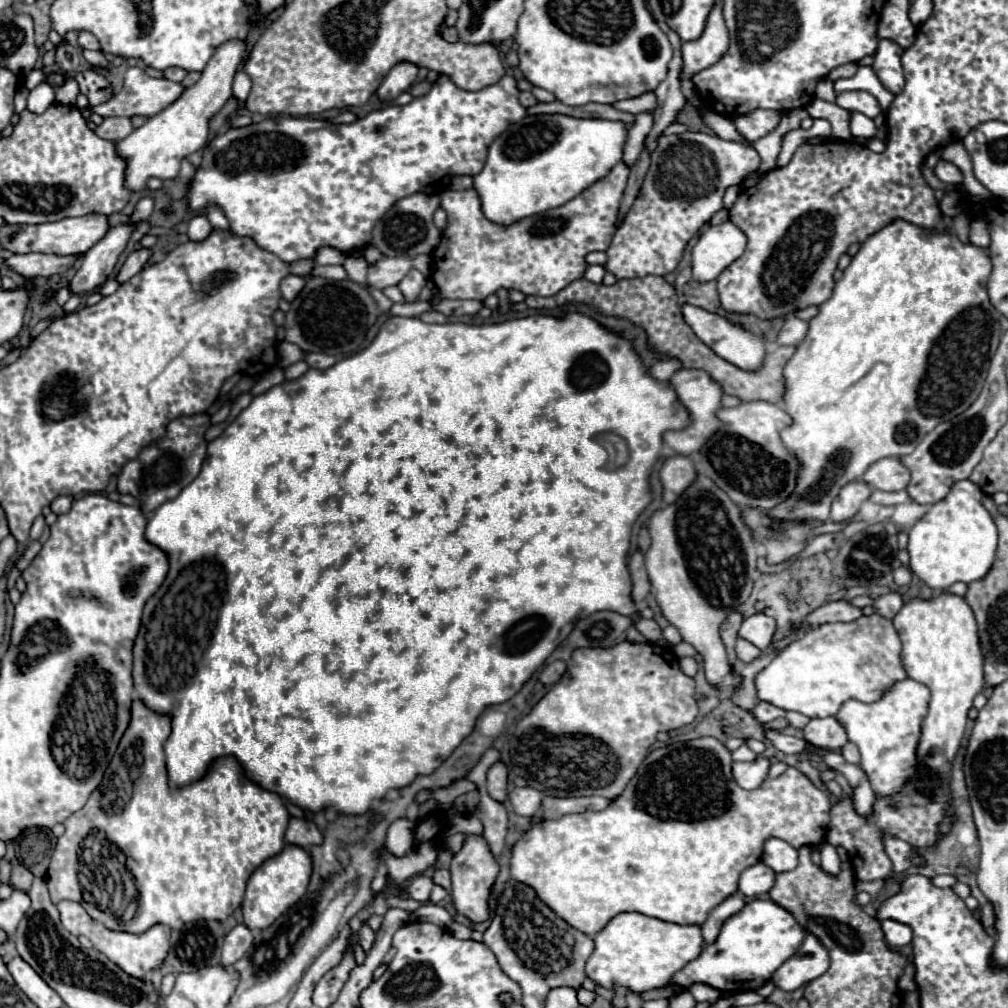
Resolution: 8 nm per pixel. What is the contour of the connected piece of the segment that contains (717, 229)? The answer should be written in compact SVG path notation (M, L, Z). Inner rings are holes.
M733 222L709 226L709 230L699 236L699 242L691 252L691 270L695 282L715 280L735 258L743 254L745 244L745 234Z

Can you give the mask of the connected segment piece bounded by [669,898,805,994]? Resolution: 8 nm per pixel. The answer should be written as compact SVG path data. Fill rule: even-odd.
M755 898L745 904L745 908L725 920L717 940L703 948L701 956L691 960L683 970L679 970L669 986L679 986L687 990L693 984L709 984L719 992L739 994L747 990L757 990L771 980L773 972L795 954L805 938L805 930L795 922L795 918L769 898Z

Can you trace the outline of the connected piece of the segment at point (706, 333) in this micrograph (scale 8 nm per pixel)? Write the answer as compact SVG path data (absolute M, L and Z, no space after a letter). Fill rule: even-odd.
M683 304L681 308L685 322L693 328L693 332L697 334L697 338L707 344L715 354L719 354L721 358L725 358L727 362L743 368L743 370L759 370L763 364L763 356L765 356L765 346L763 340L753 336L751 332L743 330L741 326L733 326L727 322L727 318L719 316L719 314L711 314L703 308L691 306L691 304Z

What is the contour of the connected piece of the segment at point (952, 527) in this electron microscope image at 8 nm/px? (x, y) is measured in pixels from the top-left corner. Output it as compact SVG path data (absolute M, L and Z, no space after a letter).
M969 480L955 482L951 492L909 530L909 568L937 592L953 582L975 582L985 578L995 562L997 534L995 520L983 506L983 492Z

